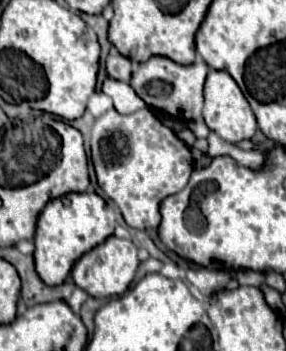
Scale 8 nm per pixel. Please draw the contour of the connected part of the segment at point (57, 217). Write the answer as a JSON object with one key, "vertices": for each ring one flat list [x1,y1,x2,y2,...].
{"vertices":[[73,192,61,198,53,198,37,220,37,234,35,234,34,262,37,274,49,286,61,284,73,264,91,248,101,244,113,234,115,228,115,212,105,204,99,194,89,192]]}

